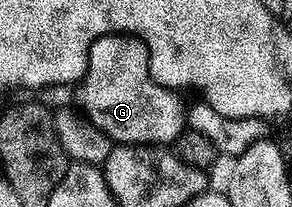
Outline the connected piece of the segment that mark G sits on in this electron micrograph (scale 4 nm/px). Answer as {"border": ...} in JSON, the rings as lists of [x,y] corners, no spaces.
{"border":[[[103,35],[90,45],[88,67],[84,71],[84,78],[78,84],[80,90],[79,110],[84,118],[93,123],[106,137],[110,137],[113,144],[129,145],[172,145],[186,130],[186,107],[180,104],[175,90],[158,85],[154,74],[153,64],[150,62],[148,46],[137,35]]]}

